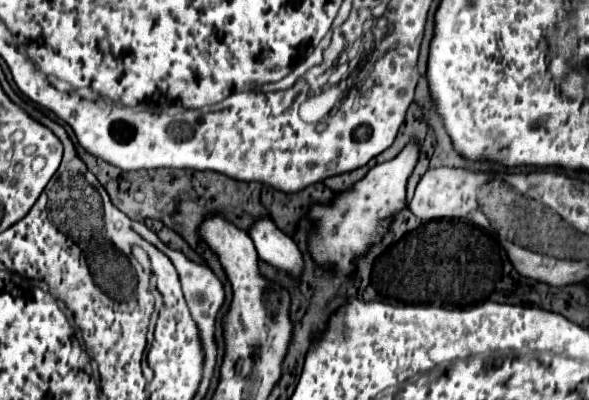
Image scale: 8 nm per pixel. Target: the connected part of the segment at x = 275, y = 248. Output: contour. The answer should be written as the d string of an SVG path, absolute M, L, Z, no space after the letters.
M260 218L258 222L254 222L248 230L250 238L256 244L258 256L280 268L286 270L292 276L298 276L302 272L302 254L296 248L294 240L288 238L280 228L276 228L276 224L270 218Z

